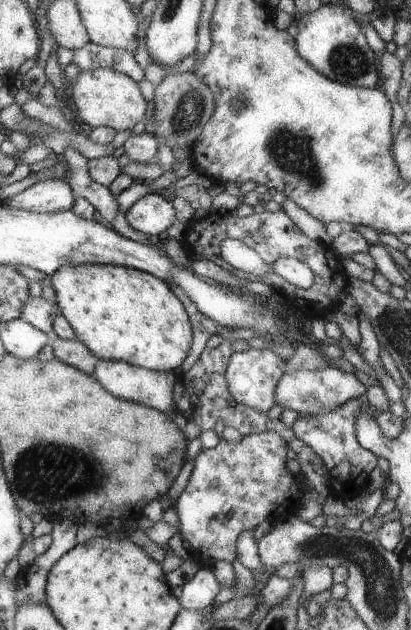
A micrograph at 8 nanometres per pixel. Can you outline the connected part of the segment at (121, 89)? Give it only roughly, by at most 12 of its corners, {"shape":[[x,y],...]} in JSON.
{"shape":[[113,68],[83,70],[66,90],[88,130],[132,129],[152,107]]}

